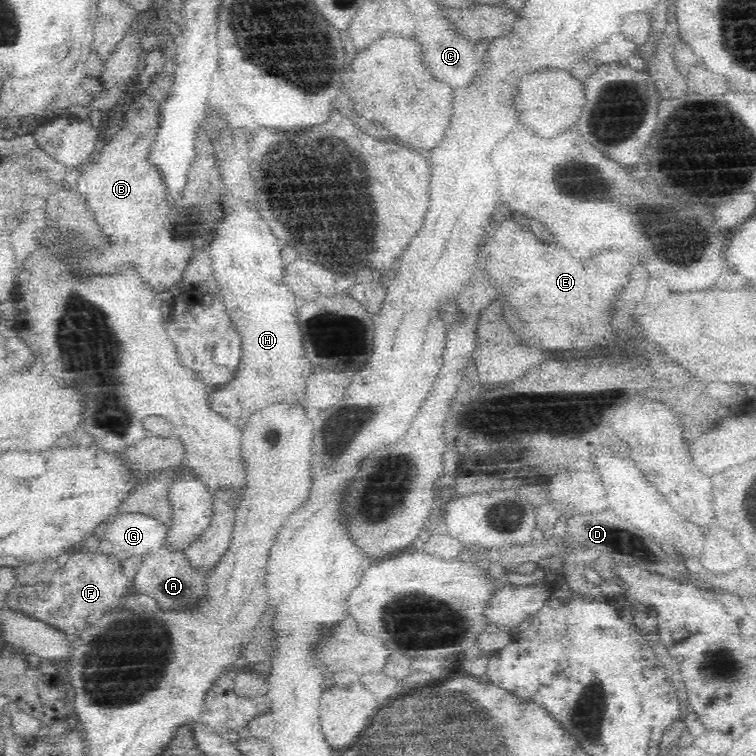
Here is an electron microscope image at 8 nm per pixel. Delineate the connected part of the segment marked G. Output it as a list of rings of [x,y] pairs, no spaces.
[[[120,514],[102,535],[106,548],[114,548],[122,561],[141,559],[164,546],[166,526],[144,514]]]

